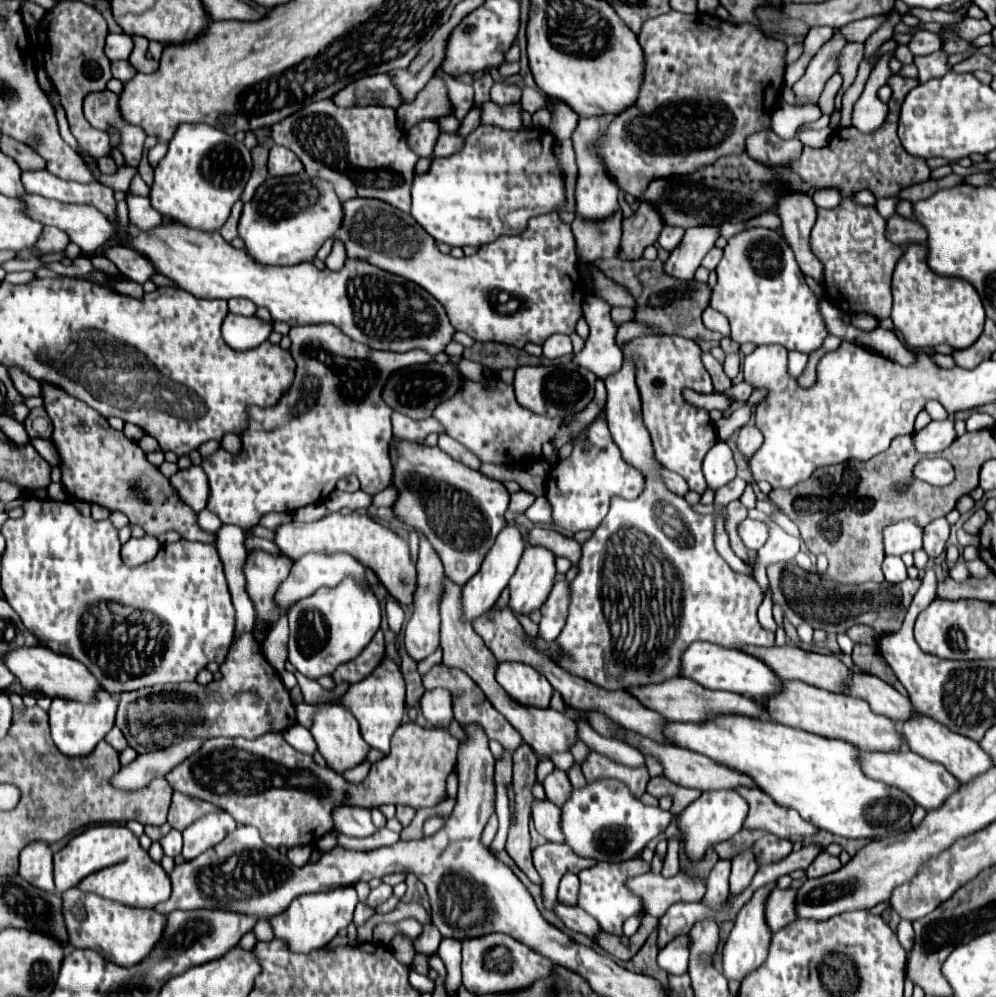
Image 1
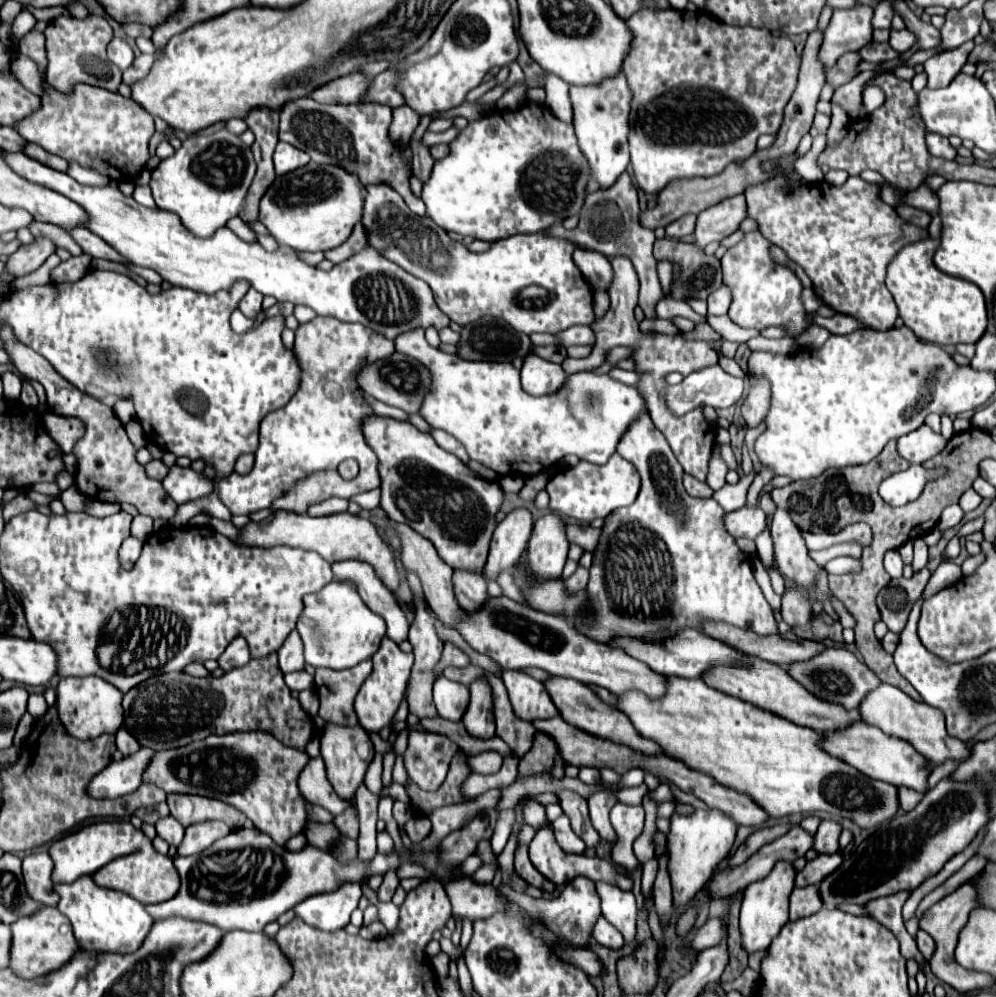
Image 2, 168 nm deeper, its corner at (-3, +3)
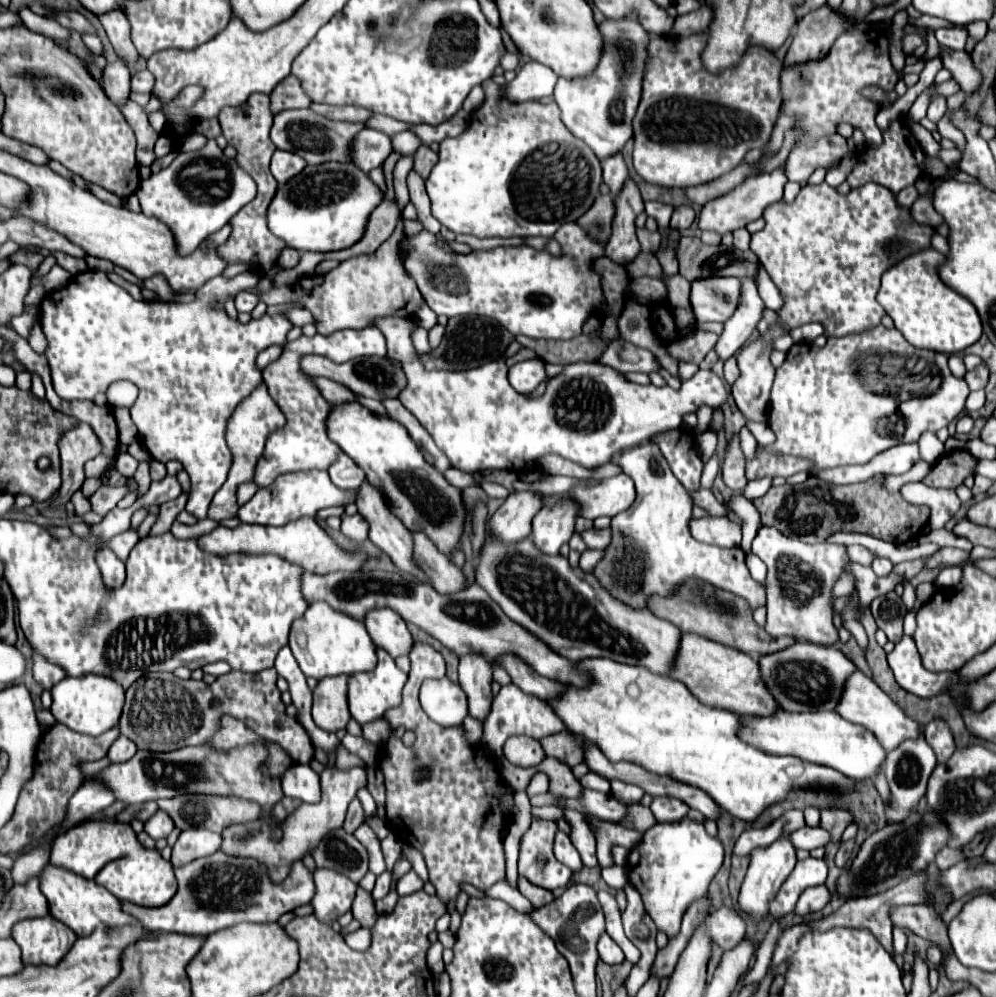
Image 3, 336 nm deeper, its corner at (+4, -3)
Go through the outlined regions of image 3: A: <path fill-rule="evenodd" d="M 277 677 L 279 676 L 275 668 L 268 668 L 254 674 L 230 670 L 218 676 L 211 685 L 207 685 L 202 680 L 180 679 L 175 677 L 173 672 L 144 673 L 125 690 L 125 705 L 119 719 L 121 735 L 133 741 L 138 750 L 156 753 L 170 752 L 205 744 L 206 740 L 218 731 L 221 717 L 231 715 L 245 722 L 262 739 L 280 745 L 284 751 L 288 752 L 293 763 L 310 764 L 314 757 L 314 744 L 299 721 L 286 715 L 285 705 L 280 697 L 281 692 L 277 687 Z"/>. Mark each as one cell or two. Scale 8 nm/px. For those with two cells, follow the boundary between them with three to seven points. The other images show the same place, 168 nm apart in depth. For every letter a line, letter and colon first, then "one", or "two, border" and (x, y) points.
A: one

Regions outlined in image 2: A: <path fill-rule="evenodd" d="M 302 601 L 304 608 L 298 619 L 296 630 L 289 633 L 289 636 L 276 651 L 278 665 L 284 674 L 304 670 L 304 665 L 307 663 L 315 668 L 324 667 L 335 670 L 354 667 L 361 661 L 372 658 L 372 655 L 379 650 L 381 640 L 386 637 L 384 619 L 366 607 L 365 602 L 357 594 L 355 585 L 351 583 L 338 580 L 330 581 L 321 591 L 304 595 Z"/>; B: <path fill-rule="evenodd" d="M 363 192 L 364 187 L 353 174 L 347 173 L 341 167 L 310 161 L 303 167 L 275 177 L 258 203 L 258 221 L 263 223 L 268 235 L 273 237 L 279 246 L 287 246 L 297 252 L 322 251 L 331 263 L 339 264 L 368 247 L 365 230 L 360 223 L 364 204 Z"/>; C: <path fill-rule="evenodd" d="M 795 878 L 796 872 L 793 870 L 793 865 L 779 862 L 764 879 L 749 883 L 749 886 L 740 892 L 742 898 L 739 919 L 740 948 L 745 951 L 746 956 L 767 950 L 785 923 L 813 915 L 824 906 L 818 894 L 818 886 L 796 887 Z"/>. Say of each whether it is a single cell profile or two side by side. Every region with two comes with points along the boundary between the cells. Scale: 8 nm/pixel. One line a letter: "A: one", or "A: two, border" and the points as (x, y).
A: two, border (296, 629), (301, 641), (305, 664)
B: two, border (359, 222), (350, 230), (344, 241), (325, 252)
C: two, border (794, 885), (787, 901), (787, 918), (789, 920)

